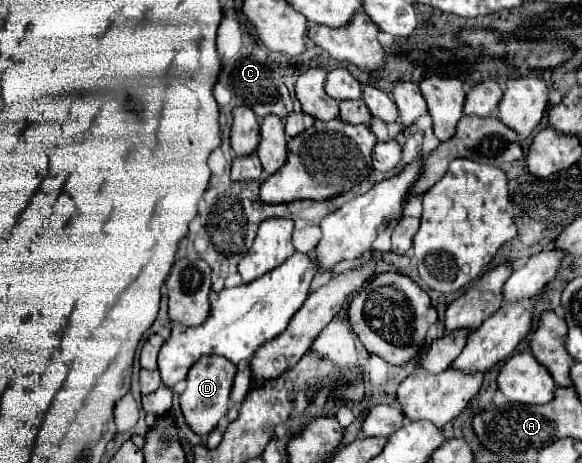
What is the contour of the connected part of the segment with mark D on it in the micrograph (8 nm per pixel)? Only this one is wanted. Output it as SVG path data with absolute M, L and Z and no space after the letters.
M205 355L191 367L187 375L187 389L179 397L179 403L181 403L181 413L185 417L185 423L191 427L195 435L201 435L205 439L217 427L221 417L225 417L227 399L229 399L235 373L237 373L237 367L217 355Z

